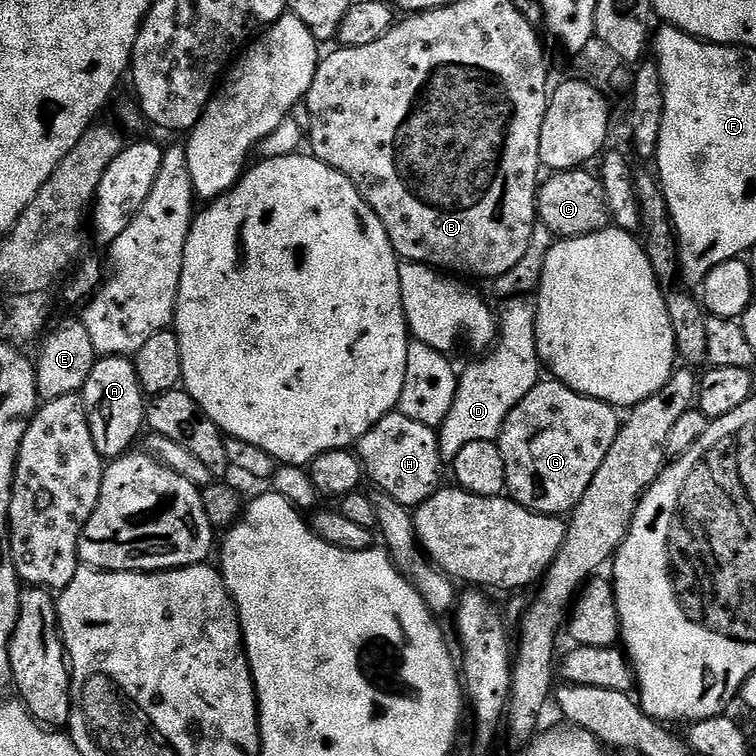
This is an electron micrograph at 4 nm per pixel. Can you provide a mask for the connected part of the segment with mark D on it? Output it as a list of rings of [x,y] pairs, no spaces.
[[[531,293],[505,299],[498,312],[498,339],[486,354],[489,355],[461,371],[454,404],[437,433],[440,455],[445,461],[450,462],[470,442],[497,441],[510,410],[540,382],[542,365],[537,353],[537,298],[537,293]]]

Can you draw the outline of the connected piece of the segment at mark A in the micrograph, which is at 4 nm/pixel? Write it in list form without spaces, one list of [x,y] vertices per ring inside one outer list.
[[[126,356],[99,357],[90,378],[86,378],[82,395],[98,454],[102,458],[125,455],[146,428],[146,393],[138,382],[135,363]]]

